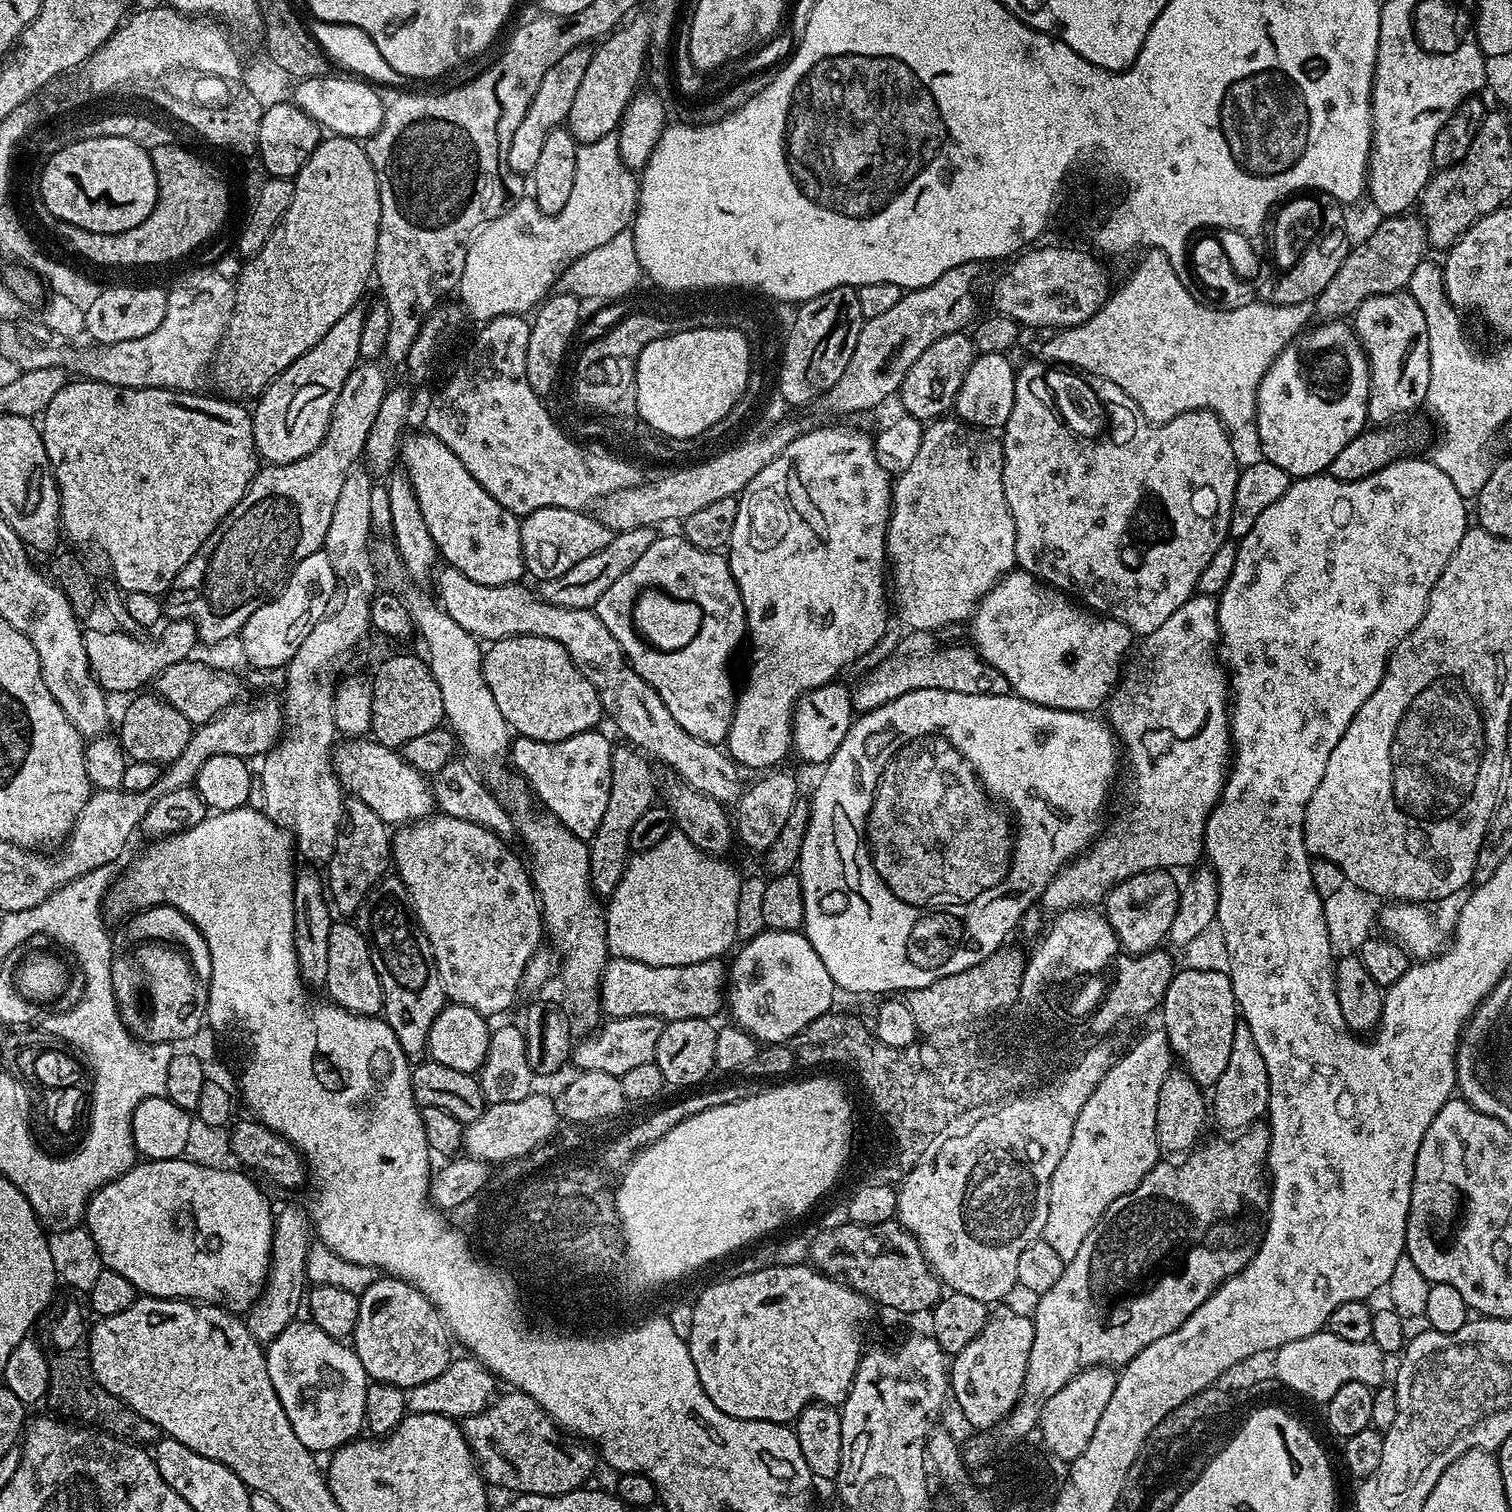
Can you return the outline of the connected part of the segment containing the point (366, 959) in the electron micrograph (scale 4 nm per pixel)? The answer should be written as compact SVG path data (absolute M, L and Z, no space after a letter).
M336 922L330 930L328 941L330 947L326 961L326 982L323 985L328 991L327 999L359 1016L380 1016L384 1007L384 991L364 935L358 931L355 923Z

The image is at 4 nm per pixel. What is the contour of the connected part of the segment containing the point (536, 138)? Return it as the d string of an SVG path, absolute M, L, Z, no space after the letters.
M585 46L570 50L546 74L542 74L542 83L538 86L538 94L530 102L526 116L511 129L512 137L506 140L506 164L516 172L530 174L534 166L538 166L538 157L542 145L546 142L546 134L552 128L559 128L565 123L570 114L570 102L574 102L574 94L578 94L578 86L582 82L582 74L590 62L593 49Z

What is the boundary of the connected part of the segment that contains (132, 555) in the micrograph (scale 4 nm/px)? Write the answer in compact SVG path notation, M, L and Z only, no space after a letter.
M83 378L73 379L71 382L62 386L62 390L58 390L58 394L54 394L54 398L50 402L50 406L46 406L46 410L42 414L42 421L39 425L40 437L44 439L46 446L46 454L48 461L52 467L52 477L56 480L56 488L60 491L60 522L62 532L65 537L68 536L80 548L88 548L92 543L96 543L100 547L102 555L108 559L108 568L112 571L111 579L115 583L115 587L119 588L124 594L137 592L138 594L150 594L151 596L160 598L171 588L174 578L178 578L178 574L186 566L186 562L190 562L190 558L194 558L194 554L198 554L198 550L202 546L202 542L206 542L206 538L210 538L210 534L223 522L226 514L230 514L230 510L234 510L234 506L238 506L238 502L246 494L246 490L252 484L252 480L256 477L258 471L258 453L256 443L254 442L254 434L252 433L252 417L249 409L243 408L243 403L233 402L228 398L216 396L200 396L196 392L178 392L175 388L123 388L122 386L110 386L106 382L98 382L97 380L86 380Z

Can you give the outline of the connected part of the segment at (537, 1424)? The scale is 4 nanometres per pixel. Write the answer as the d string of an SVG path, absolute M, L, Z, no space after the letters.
M508 1390L505 1396L504 1393L497 1395L486 1410L463 1417L462 1427L472 1455L479 1461L485 1481L500 1490L529 1496L561 1496L585 1487L591 1481L588 1479L591 1478L596 1464L598 1465L597 1453L579 1439L566 1438L560 1425L554 1423L546 1414L546 1410L542 1410L542 1406L538 1406L538 1402L534 1402L534 1398L530 1398L525 1392Z

